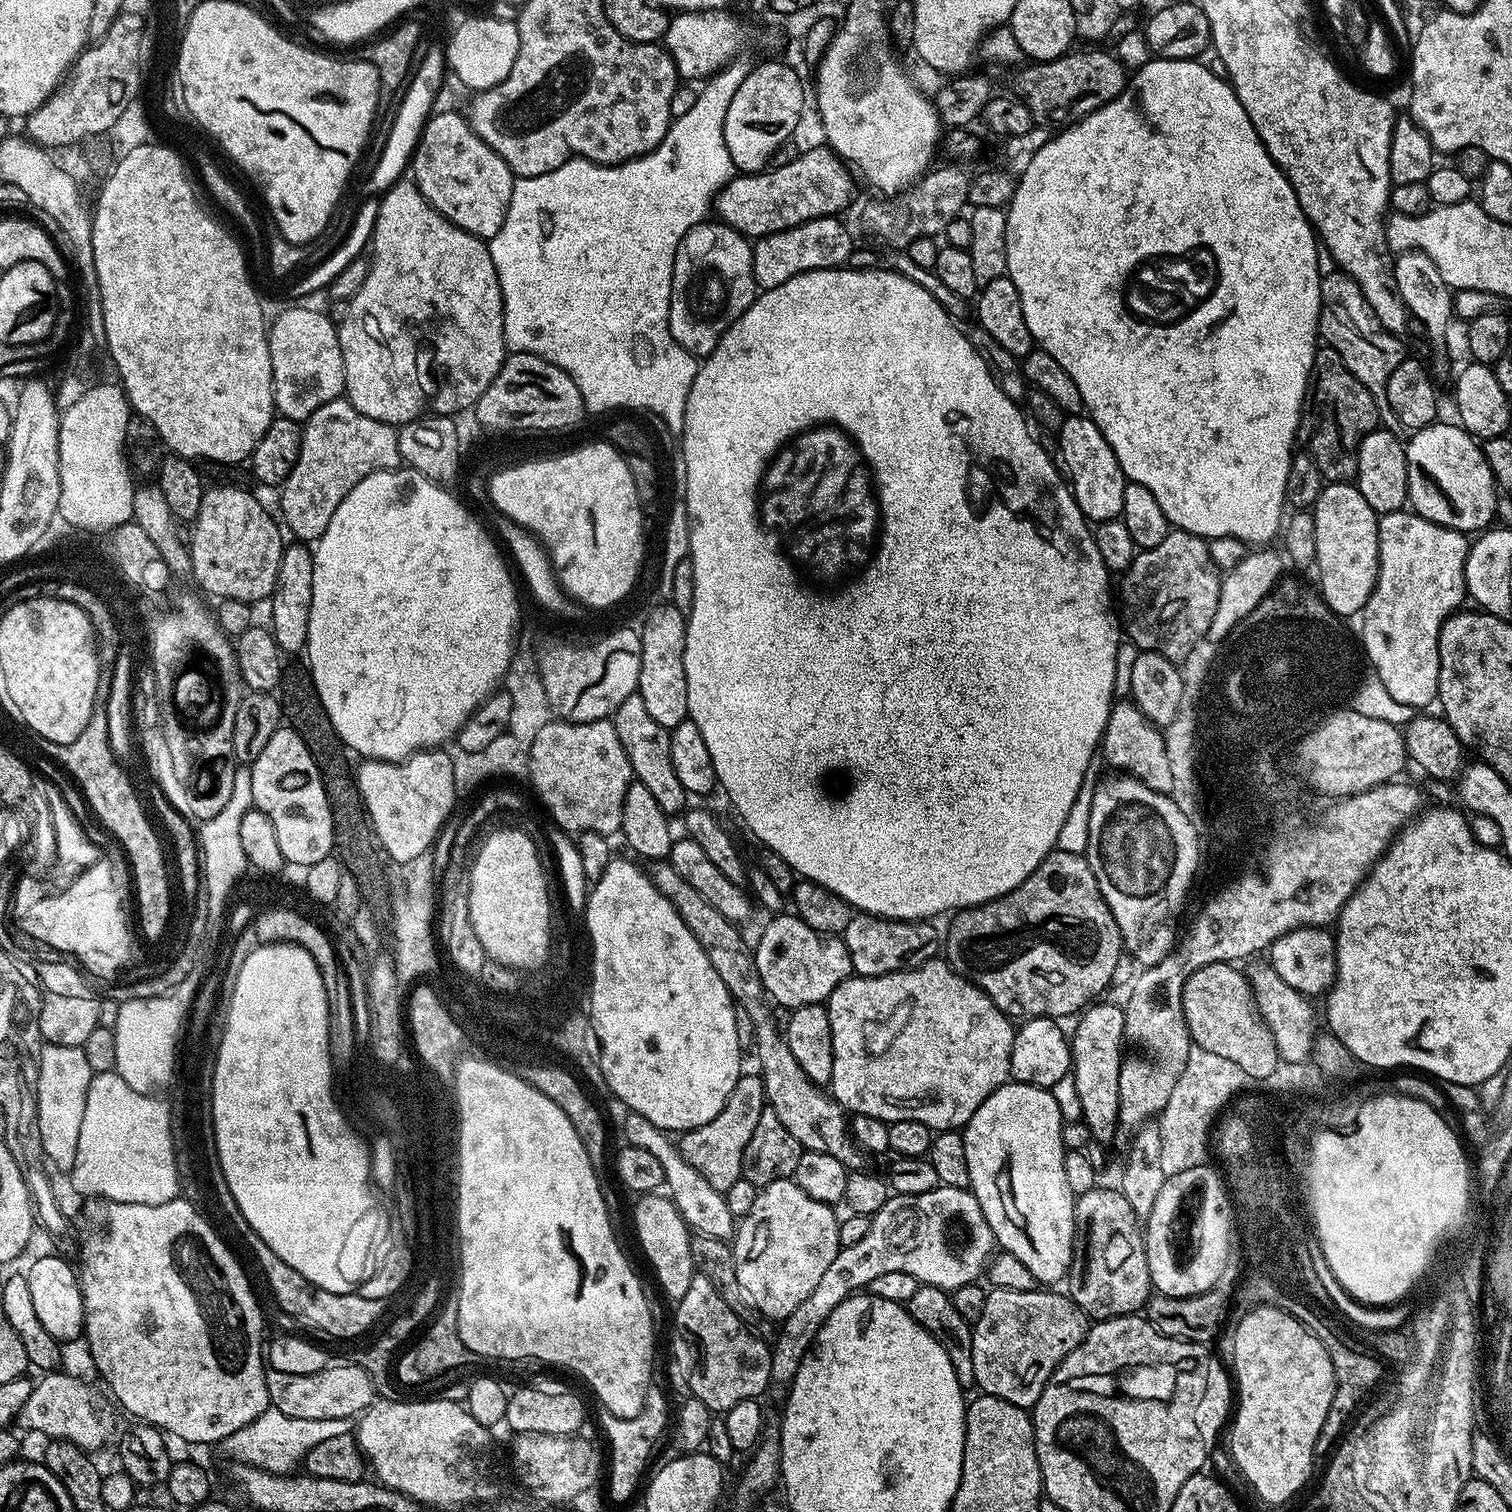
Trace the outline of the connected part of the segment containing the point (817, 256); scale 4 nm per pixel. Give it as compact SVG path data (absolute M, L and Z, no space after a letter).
M823 216L769 236L761 236L752 244L754 278L761 289L782 286L790 278L810 270L838 268L849 263L852 236L835 216Z

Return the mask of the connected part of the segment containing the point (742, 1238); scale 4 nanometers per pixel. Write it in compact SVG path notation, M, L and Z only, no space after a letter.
M795 1179L775 1180L763 1185L754 1198L754 1207L739 1221L731 1241L732 1261L736 1264L736 1284L748 1295L748 1300L768 1320L782 1322L801 1302L810 1298L830 1262L840 1253L840 1220L837 1209L830 1204L810 1198L806 1190L796 1185Z

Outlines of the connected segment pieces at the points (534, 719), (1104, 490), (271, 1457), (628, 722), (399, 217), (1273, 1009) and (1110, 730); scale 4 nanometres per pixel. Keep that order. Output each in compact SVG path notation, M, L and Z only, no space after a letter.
M539 684L533 688L534 694L531 702L517 701L511 710L511 720L507 730L498 738L494 738L482 751L462 751L458 746L449 749L448 757L451 760L455 790L459 797L464 798L464 795L497 773L521 778L521 780L527 777L530 746L533 745L538 731L542 730L544 725L552 719L552 711L544 688Z
M1072 414L1062 422L1058 438L1058 460L1084 519L1089 522L1117 519L1122 510L1126 477L1122 466L1118 466L1118 458L1114 458L1114 450L1110 450L1110 442L1102 438L1102 430L1098 430L1096 423L1087 414Z
M269 1406L254 1422L242 1426L242 1430L234 1430L222 1441L222 1449L228 1456L233 1456L240 1464L250 1464L254 1468L266 1470L269 1474L292 1474L297 1471L298 1465L304 1456L318 1442L325 1438L334 1438L334 1434L352 1432L352 1420L342 1418L290 1418L284 1416Z
M639 691L632 692L622 706L611 717L612 725L616 728L618 742L622 742L622 750L626 750L626 758L630 758L632 775L658 801L658 806L669 814L683 813L690 800L682 782L678 782L678 774L674 774L674 761L670 759L669 729L658 726L654 718L646 710L646 702L642 702Z
M397 180L379 200L380 209L376 212L376 225L372 228L372 256L370 255L366 282L362 282L360 289L353 294L346 320L338 325L344 363L344 396L352 403L354 410L366 414L366 418L374 418L393 426L408 424L425 414L447 416L462 411L463 408L471 408L479 402L482 394L486 394L506 359L504 299L502 286L498 282L498 270L494 270L494 258L490 258L490 250L485 241L452 224L441 212L434 210L434 206L430 206L430 202L426 202L426 198L418 190L415 180Z
M1254 964L1250 970L1247 969L1246 975L1256 997L1259 1015L1271 1030L1275 1040L1279 1059L1286 1063L1309 1061L1312 1042L1316 1035L1311 1001L1294 990L1292 986L1287 986L1270 964Z
M1131 702L1113 703L1112 713L1108 716L1108 725L1102 741L1102 760L1109 769L1120 774L1134 776L1156 792L1171 793L1172 787L1178 784L1178 776L1174 771L1174 760L1168 757L1168 744L1157 725L1152 724Z

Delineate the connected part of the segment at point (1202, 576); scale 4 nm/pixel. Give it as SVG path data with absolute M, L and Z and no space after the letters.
M1169 530L1158 546L1137 551L1127 572L1123 573L1120 592L1118 588L1119 603L1120 600L1124 603L1122 620L1127 631L1128 628L1132 631L1132 640L1137 644L1135 647L1146 652L1160 652L1173 662L1180 662L1183 656L1191 657L1195 644L1207 637L1214 610L1218 610L1221 579L1222 573L1214 558L1210 558L1208 541L1203 536Z

